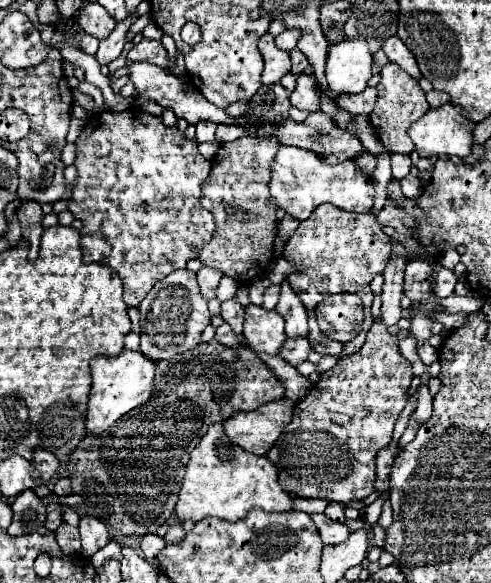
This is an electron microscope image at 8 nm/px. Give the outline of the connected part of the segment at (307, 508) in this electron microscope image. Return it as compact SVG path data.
M294 498L294 508L296 511L314 514L314 512L324 512L328 506L328 500L312 500L312 498Z

